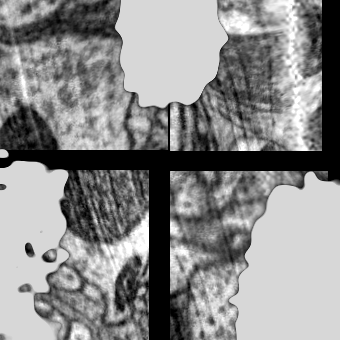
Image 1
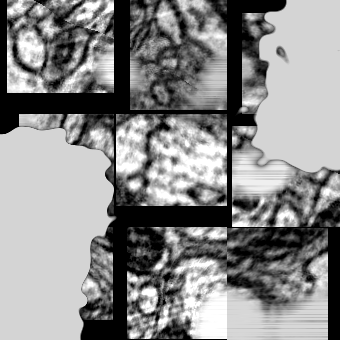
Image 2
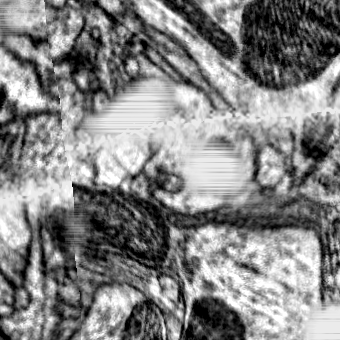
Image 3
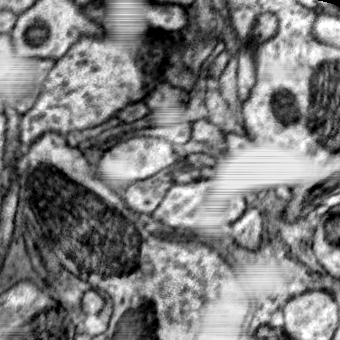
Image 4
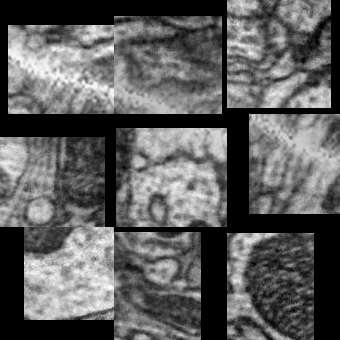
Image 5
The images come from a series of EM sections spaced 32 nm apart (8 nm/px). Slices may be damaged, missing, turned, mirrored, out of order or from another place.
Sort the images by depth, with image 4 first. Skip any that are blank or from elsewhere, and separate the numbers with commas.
4, 1, 3, 5, 2

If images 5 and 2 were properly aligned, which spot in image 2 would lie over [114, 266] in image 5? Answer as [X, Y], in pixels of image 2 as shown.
[228, 255]

